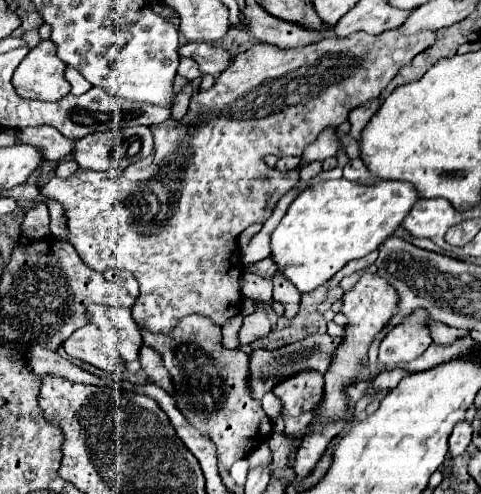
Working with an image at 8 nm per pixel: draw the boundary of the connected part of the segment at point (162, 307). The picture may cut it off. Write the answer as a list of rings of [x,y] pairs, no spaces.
[[[395,28],[379,36],[355,32],[349,38],[321,38],[315,44],[289,50],[271,44],[255,44],[251,50],[235,56],[233,64],[209,90],[191,96],[189,110],[181,120],[169,118],[167,122],[149,126],[157,154],[149,154],[127,166],[127,170],[79,168],[67,180],[54,176],[41,188],[41,194],[65,206],[69,242],[89,268],[97,272],[121,268],[135,276],[141,298],[133,306],[133,320],[139,326],[167,334],[179,318],[189,314],[207,316],[215,326],[223,326],[241,306],[239,276],[243,266],[239,260],[239,234],[247,226],[271,216],[279,198],[299,182],[297,168],[279,172],[265,166],[263,156],[301,156],[303,148],[307,148],[323,128],[345,122],[353,108],[377,98],[391,78],[433,42],[435,32],[403,36],[399,28]]]

